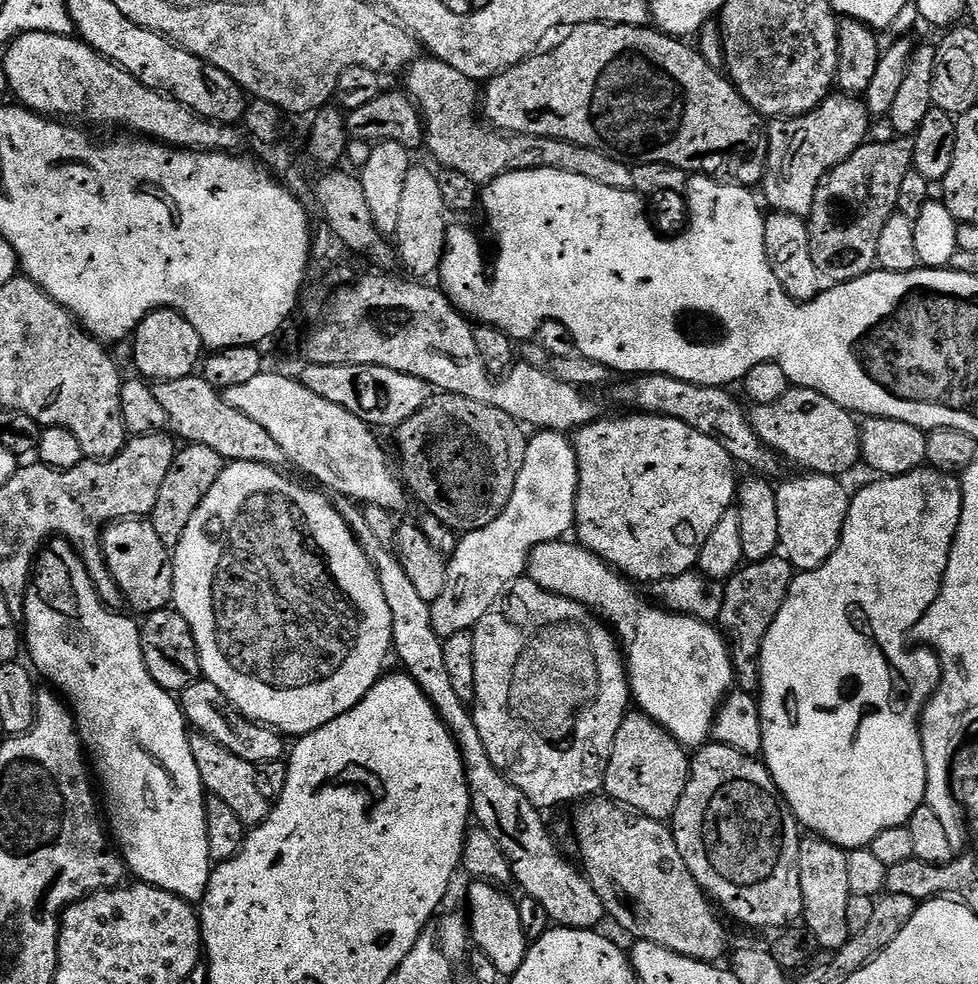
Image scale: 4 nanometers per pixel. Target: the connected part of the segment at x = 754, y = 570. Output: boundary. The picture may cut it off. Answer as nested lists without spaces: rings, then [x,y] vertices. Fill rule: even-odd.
[[[777,554],[765,560],[745,563],[724,584],[725,600],[722,602],[718,628],[728,645],[735,687],[741,692],[756,694],[760,691],[762,642],[770,626],[774,626],[778,610],[782,610],[782,602],[786,602],[793,575],[794,569],[789,560]]]

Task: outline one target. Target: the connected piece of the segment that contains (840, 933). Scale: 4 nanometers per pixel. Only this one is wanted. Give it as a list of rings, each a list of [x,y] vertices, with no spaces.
[[[808,834],[800,841],[798,882],[802,882],[803,927],[814,934],[817,949],[836,952],[852,936],[846,923],[846,909],[853,896],[850,890],[850,870],[846,866],[848,852],[834,842],[815,834]]]

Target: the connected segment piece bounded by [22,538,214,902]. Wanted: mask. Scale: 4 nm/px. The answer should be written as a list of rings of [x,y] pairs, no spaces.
[[[53,539],[36,557],[34,575],[24,597],[22,628],[26,633],[26,652],[32,655],[31,667],[37,673],[40,671],[53,684],[49,685],[70,701],[80,743],[94,765],[111,839],[127,871],[131,875],[133,872],[139,883],[161,888],[189,902],[199,902],[208,889],[214,861],[210,859],[206,838],[206,793],[194,754],[190,754],[190,732],[179,699],[162,690],[162,686],[150,678],[150,670],[146,670],[140,624],[120,615],[124,614],[107,608],[100,601],[83,558],[67,540]]]

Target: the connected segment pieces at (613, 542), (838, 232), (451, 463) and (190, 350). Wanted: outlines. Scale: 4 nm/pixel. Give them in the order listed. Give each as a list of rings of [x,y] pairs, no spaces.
[[[624,415],[628,416],[595,420],[574,433],[580,467],[574,536],[629,581],[648,586],[655,580],[691,572],[699,565],[700,547],[733,507],[738,491],[738,468],[732,455],[717,440],[694,430],[686,422],[669,416]]]
[[[897,138],[886,145],[865,142],[860,145],[850,158],[846,158],[838,166],[834,166],[822,178],[814,194],[814,206],[808,213],[808,233],[810,234],[810,254],[814,258],[814,266],[818,266],[821,277],[832,284],[845,284],[857,280],[877,267],[878,238],[882,238],[882,226],[896,211],[898,189],[902,187],[902,178],[906,178],[912,167],[912,140]]]
[[[449,392],[433,395],[428,405],[418,410],[414,418],[406,418],[406,422],[402,422],[394,432],[396,448],[404,463],[407,491],[428,507],[427,515],[438,518],[457,534],[490,526],[490,522],[494,522],[502,510],[506,510],[514,494],[514,482],[518,482],[518,474],[526,462],[529,437],[524,436],[523,431],[525,429],[520,421],[510,418],[510,414],[494,406],[486,406],[482,402],[474,402],[474,398],[462,398]]]
[[[159,308],[146,318],[142,318],[131,340],[134,348],[134,362],[137,363],[141,377],[149,382],[193,375],[201,367],[202,357],[206,352],[198,330],[194,330],[194,326],[186,322],[184,315],[175,312],[173,308]]]

